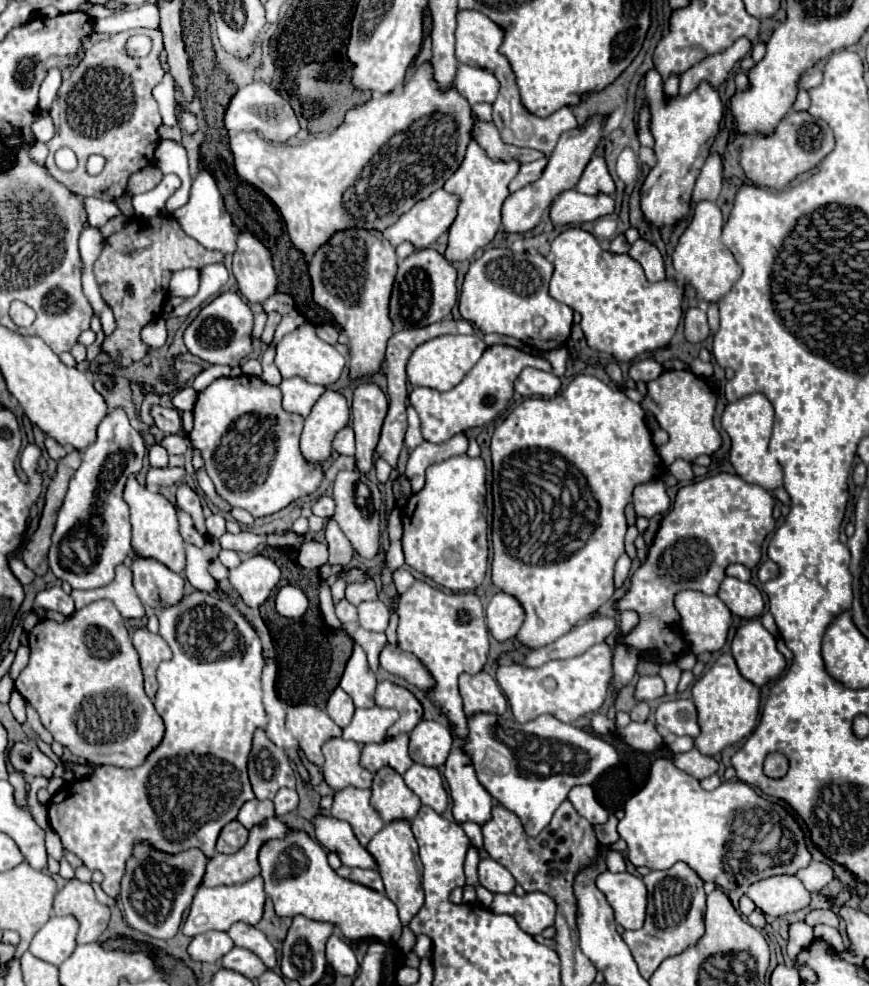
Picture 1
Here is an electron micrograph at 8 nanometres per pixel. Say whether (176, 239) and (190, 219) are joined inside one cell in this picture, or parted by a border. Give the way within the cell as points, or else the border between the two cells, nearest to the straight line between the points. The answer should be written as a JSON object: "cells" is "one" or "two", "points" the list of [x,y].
{"cells":"two","points":[[170,214],[171,217],[177,220],[177,223],[180,223],[182,230],[202,244],[204,248],[217,250],[225,255]]}

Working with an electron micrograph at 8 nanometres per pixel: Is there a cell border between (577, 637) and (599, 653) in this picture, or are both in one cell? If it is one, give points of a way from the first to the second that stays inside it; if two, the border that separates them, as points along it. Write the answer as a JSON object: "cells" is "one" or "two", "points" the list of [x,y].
{"cells":"two","points":[[522,662],[531,667],[538,667],[552,660],[581,656],[592,648],[594,644],[605,642]]}

